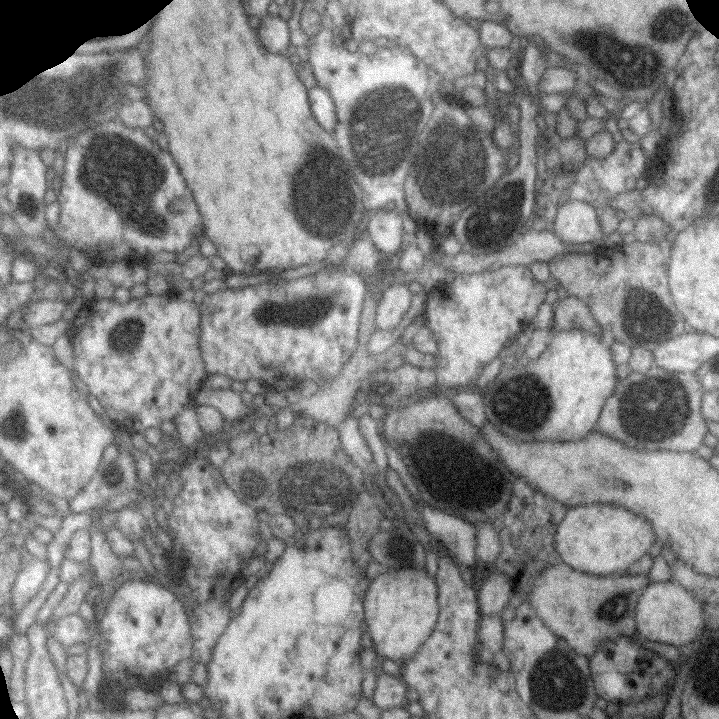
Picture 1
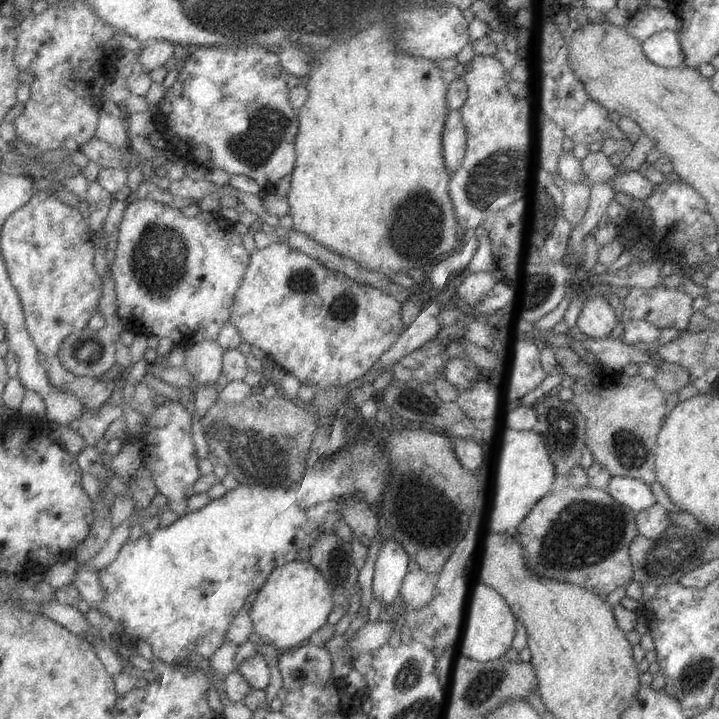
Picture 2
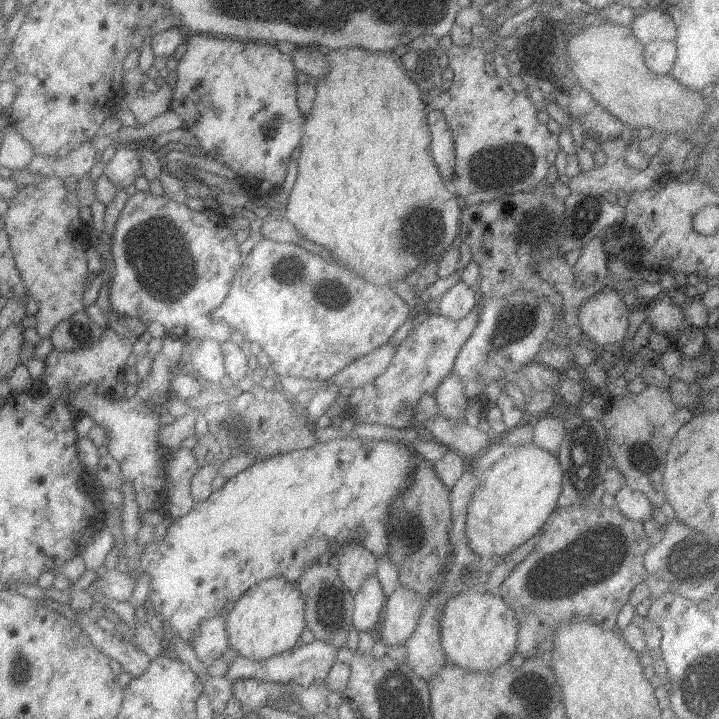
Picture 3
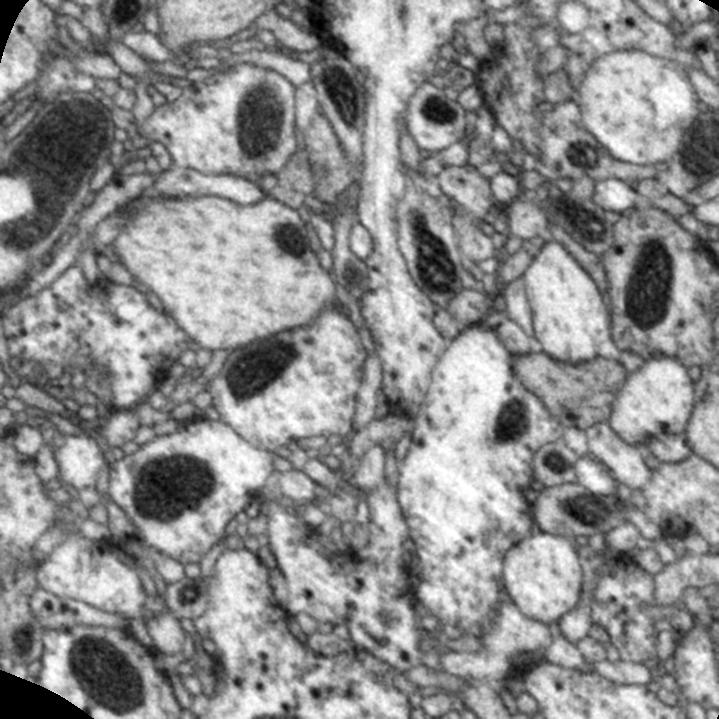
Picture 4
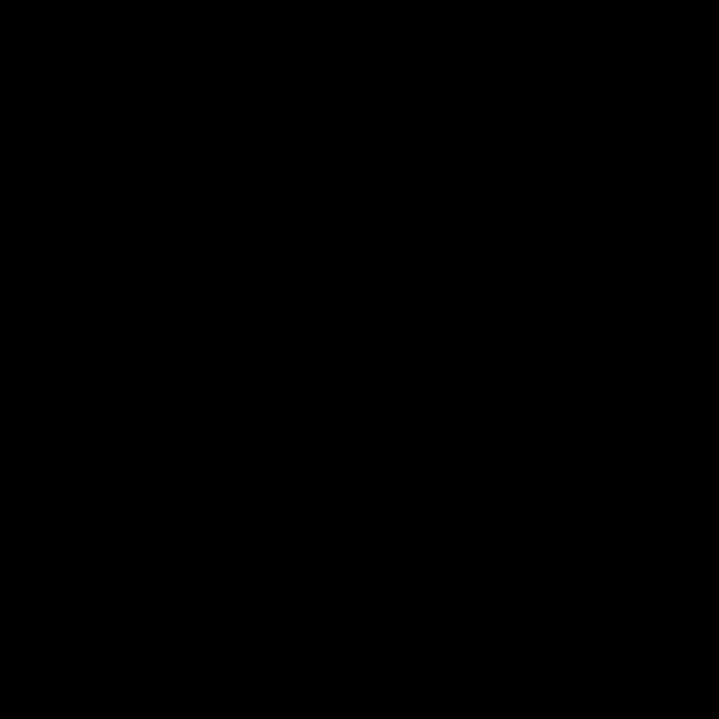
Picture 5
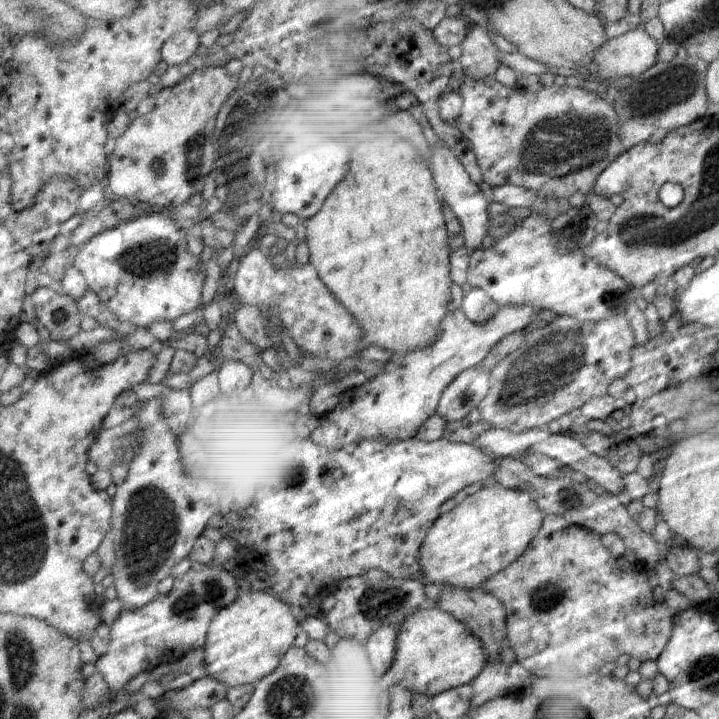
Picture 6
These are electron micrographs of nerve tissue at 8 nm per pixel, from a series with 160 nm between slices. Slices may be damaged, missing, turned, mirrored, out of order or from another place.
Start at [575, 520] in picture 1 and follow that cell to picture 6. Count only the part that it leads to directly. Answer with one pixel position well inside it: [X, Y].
[433, 653]

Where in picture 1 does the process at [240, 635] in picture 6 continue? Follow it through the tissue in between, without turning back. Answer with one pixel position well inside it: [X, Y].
[402, 606]

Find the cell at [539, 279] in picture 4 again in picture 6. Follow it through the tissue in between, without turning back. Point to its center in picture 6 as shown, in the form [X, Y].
[483, 534]

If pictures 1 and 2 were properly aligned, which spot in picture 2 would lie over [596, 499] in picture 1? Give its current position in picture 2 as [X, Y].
[489, 583]

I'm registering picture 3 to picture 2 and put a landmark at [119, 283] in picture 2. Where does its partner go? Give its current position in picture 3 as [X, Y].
[117, 273]

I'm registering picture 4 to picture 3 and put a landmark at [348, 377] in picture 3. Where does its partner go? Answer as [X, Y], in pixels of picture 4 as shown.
[369, 378]

